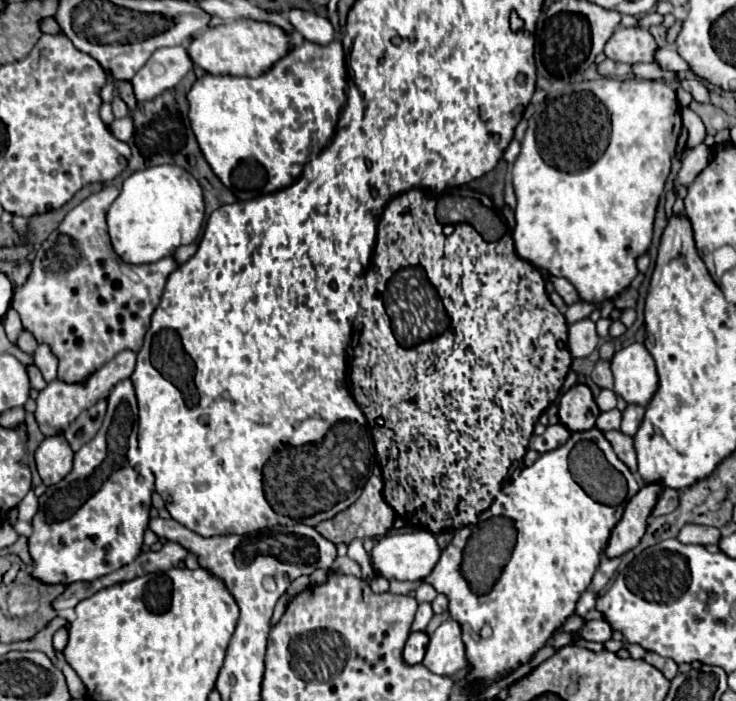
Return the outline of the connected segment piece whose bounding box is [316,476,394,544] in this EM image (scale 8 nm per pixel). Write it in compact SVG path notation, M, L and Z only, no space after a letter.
M372 476L372 478L366 482L360 498L358 498L352 506L348 506L346 510L342 510L340 514L336 514L334 518L320 522L320 524L316 526L316 530L318 530L326 540L330 540L330 542L334 542L334 544L340 544L340 542L348 544L348 542L352 542L354 538L362 538L362 540L364 540L364 538L384 536L384 534L392 528L392 522L394 522L394 510L384 502L384 496L382 496L382 478Z

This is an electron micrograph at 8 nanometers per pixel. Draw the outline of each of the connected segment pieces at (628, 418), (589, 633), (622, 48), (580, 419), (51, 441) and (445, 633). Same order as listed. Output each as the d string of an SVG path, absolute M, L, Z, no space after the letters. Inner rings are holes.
M628 404L626 410L622 412L622 426L620 430L628 436L634 436L634 432L640 426L640 420L644 418L644 406L640 404Z
M590 620L582 626L580 636L590 642L606 642L612 636L612 630L606 620Z
M618 28L606 42L604 54L616 62L636 64L654 60L656 42L644 28Z
M584 384L572 386L562 398L560 398L560 410L558 410L560 422L570 430L590 430L596 424L596 418L600 416L600 410L592 398L592 392Z
M64 436L46 438L36 450L36 468L46 486L60 482L74 462L74 452Z
M448 620L432 634L422 664L440 676L452 676L468 666L460 624Z

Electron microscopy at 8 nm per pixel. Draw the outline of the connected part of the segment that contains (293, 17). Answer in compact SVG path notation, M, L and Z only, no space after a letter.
M290 10L288 16L296 32L302 34L310 42L328 44L334 38L334 28L328 18L322 18L312 12L304 12L304 10Z

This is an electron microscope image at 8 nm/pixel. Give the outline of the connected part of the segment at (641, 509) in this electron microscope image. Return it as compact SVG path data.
M648 484L642 486L642 490L634 498L630 498L622 520L616 524L616 528L610 534L608 546L604 550L606 558L618 558L624 552L632 550L642 540L646 530L646 520L656 504L658 490L660 490L658 484Z

